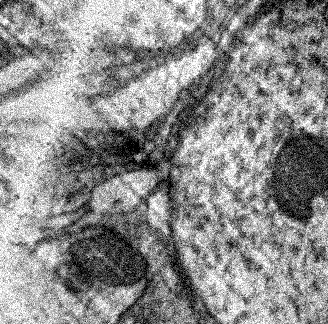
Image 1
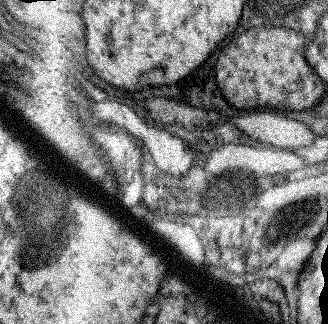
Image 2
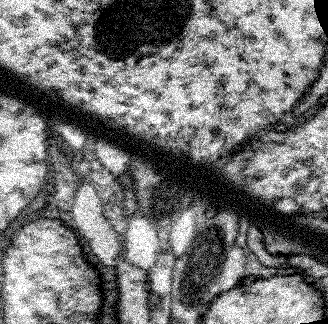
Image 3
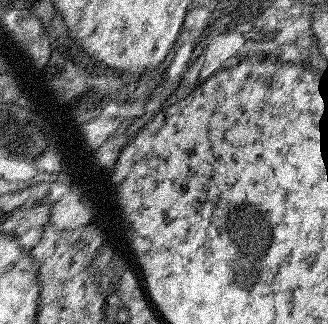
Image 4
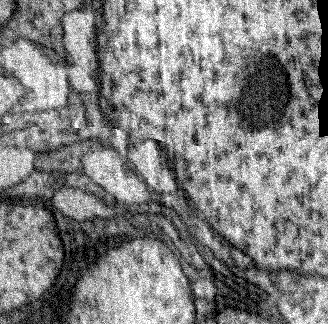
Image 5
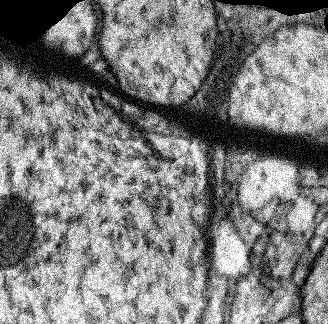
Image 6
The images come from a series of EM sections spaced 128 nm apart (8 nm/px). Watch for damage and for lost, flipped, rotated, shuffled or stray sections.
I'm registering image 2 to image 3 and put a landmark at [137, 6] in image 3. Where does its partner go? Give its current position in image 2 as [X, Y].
[15, 219]

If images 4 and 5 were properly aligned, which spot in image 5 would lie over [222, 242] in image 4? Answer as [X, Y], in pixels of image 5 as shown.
[229, 91]

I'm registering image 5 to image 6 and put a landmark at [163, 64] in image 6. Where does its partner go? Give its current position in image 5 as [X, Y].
[129, 284]

